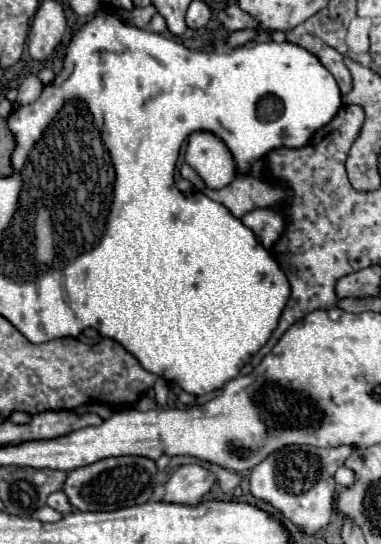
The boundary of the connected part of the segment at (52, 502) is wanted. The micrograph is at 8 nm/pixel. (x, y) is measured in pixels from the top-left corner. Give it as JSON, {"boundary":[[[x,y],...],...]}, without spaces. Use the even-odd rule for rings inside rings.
{"boundary":[[[57,491],[57,493],[51,493],[49,495],[49,499],[47,499],[47,505],[49,507],[53,507],[55,511],[59,511],[59,513],[71,513],[71,505],[67,503],[67,497],[63,495],[63,491]]]}

